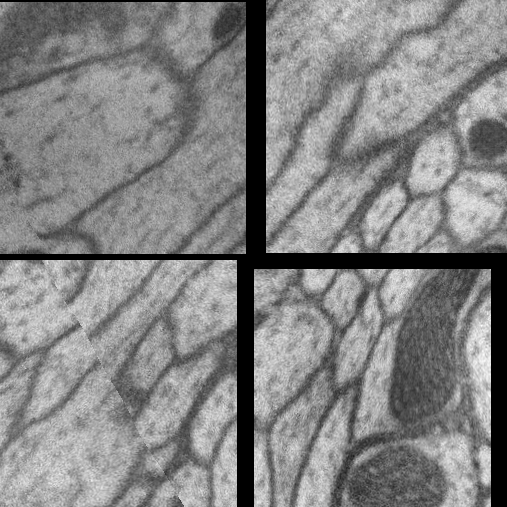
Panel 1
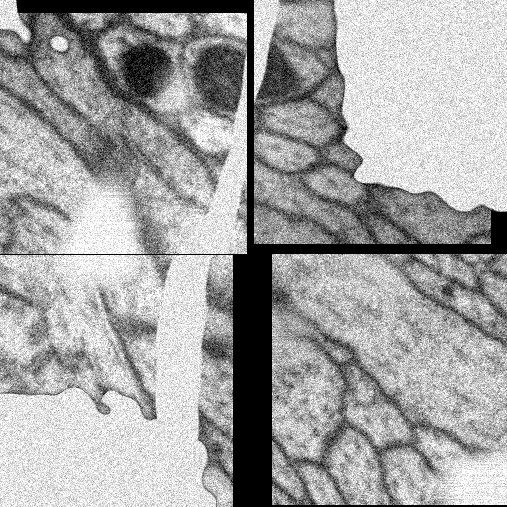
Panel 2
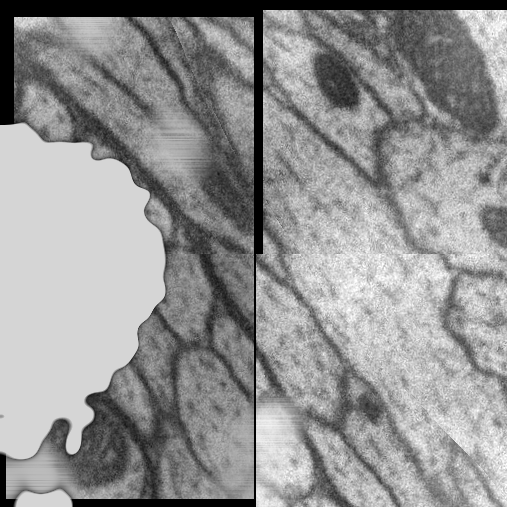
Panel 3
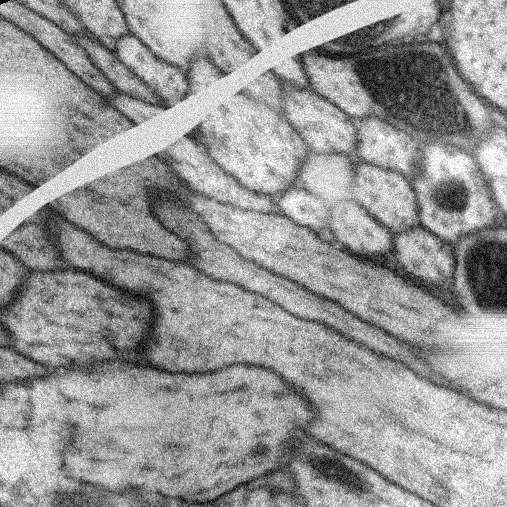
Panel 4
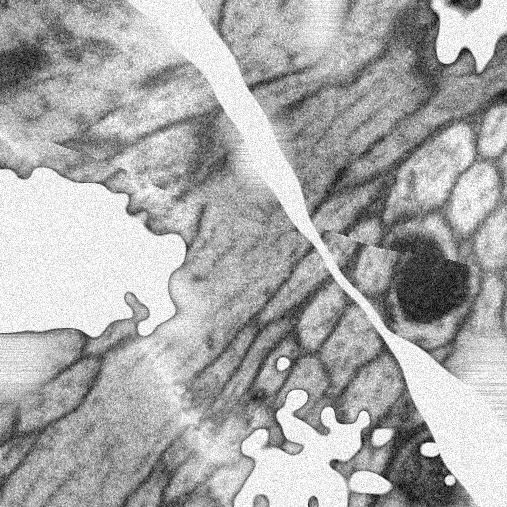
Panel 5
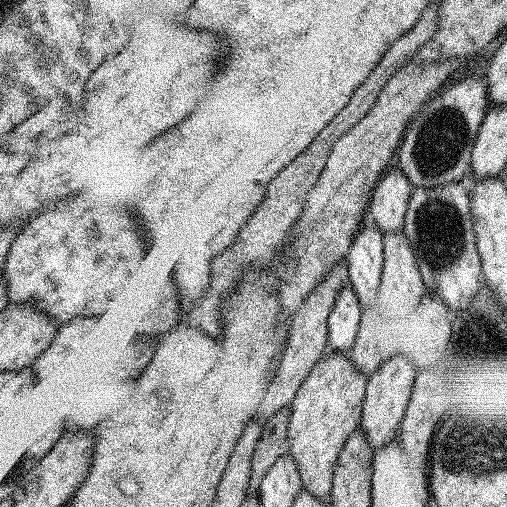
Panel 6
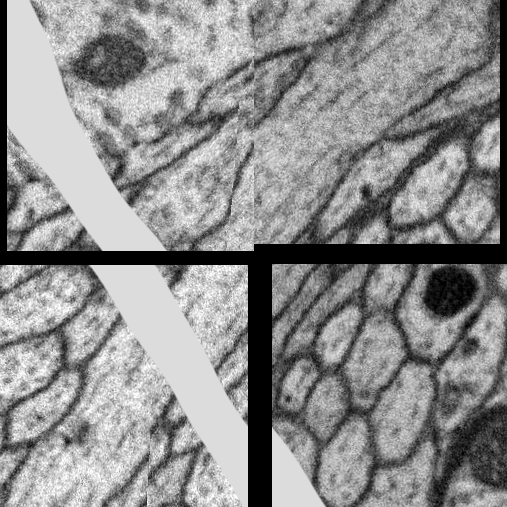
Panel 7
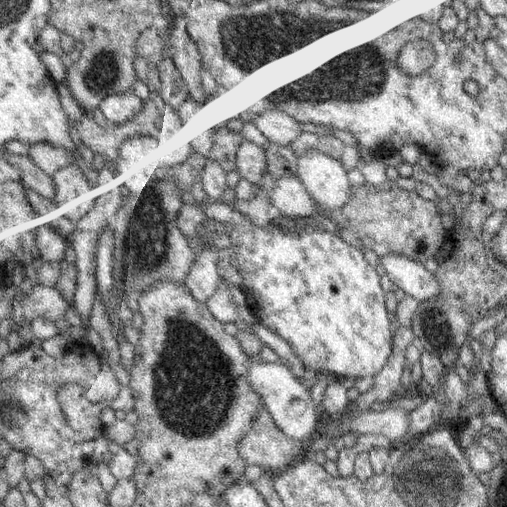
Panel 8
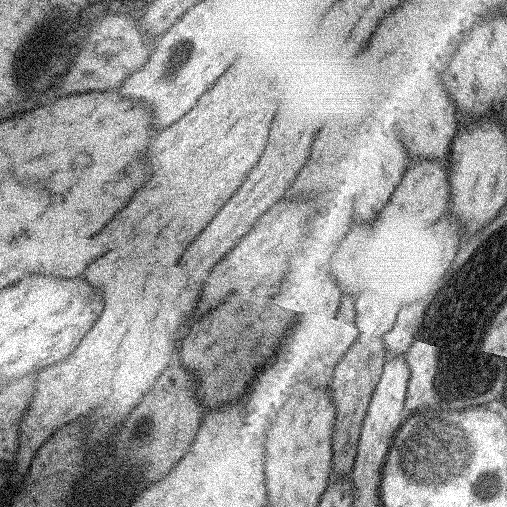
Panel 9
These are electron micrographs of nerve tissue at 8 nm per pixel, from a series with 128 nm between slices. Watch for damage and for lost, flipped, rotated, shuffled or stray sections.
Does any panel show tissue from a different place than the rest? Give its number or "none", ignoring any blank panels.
8

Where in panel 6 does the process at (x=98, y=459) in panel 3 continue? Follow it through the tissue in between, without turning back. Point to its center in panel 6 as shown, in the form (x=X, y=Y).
(x=497, y=467)

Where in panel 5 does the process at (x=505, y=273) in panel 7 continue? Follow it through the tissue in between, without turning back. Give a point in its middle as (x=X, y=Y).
(x=504, y=240)

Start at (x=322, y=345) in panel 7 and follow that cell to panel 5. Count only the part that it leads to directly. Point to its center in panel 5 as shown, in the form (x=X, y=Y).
(x=322, y=311)

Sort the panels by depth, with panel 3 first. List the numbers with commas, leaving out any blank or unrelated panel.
3, 9, 1, 4, 6, 2, 5, 7

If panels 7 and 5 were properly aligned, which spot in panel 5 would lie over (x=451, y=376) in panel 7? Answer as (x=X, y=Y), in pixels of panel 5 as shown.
(x=401, y=393)

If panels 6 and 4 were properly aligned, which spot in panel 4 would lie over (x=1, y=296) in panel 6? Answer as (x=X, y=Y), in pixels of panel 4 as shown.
(x=22, y=340)

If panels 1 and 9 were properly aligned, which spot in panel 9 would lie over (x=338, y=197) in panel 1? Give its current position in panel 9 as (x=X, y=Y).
(x=309, y=198)

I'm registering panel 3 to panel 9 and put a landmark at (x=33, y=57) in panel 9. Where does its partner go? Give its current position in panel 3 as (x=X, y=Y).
(x=460, y=59)

